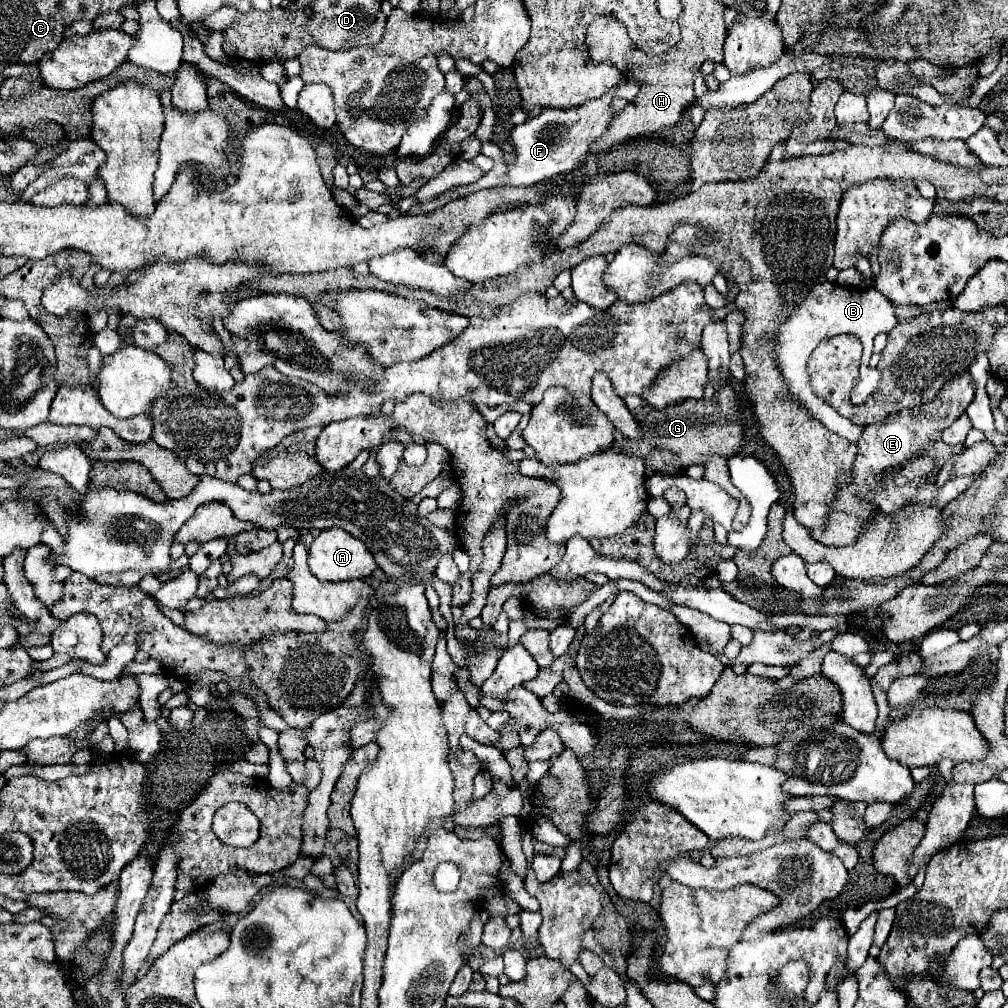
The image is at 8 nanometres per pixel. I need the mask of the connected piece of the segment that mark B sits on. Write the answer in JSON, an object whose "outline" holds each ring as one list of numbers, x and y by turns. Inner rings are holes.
{"outline":[[823,282,823,284,817,284,813,292,807,296,807,300,803,300,803,304,795,310,795,314,783,322,777,334,775,362,779,364,787,380,787,386,789,386,789,378,791,378,789,368,805,368,811,352,817,348,821,340,847,332,847,334,857,336,863,344,863,358,859,366,861,382,871,382,871,390,877,390,881,372,869,366,869,358,873,352,873,338,879,332,889,332,891,328,895,328,895,324,897,324,897,318,895,318,893,304,879,290,875,288,855,288,853,290,853,288,845,288,839,284]]}

